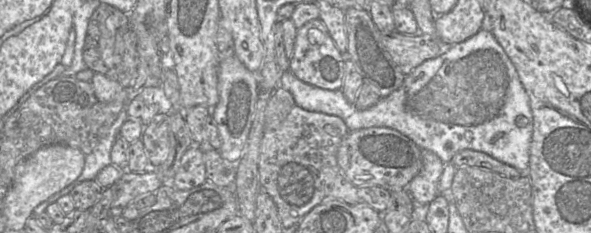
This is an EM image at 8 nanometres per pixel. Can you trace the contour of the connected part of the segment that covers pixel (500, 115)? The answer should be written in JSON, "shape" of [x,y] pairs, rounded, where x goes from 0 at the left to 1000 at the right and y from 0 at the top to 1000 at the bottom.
{"shape":[[[814,120],[812,133],[809,133],[794,167],[768,193],[761,193],[756,219],[753,219],[745,240],[717,262],[714,275],[701,292],[690,322],[685,326],[684,352],[675,382],[663,395],[655,416],[645,421],[635,451],[621,468],[606,468],[601,446],[592,442],[584,421],[577,386],[555,386],[525,365],[504,339],[491,305],[479,309],[475,326],[475,369],[492,399],[501,451],[519,476],[570,498],[584,524],[592,567],[628,545],[657,545],[668,554],[689,584],[709,635],[736,657],[753,704],[763,704],[768,665],[777,648],[795,639],[822,657],[824,665],[841,682],[843,691],[876,725],[882,747],[892,742],[897,678],[897,622],[902,579],[902,489],[897,455],[895,412],[885,361],[882,356],[870,275],[849,206],[849,197],[839,172],[838,155],[827,129]]]}

